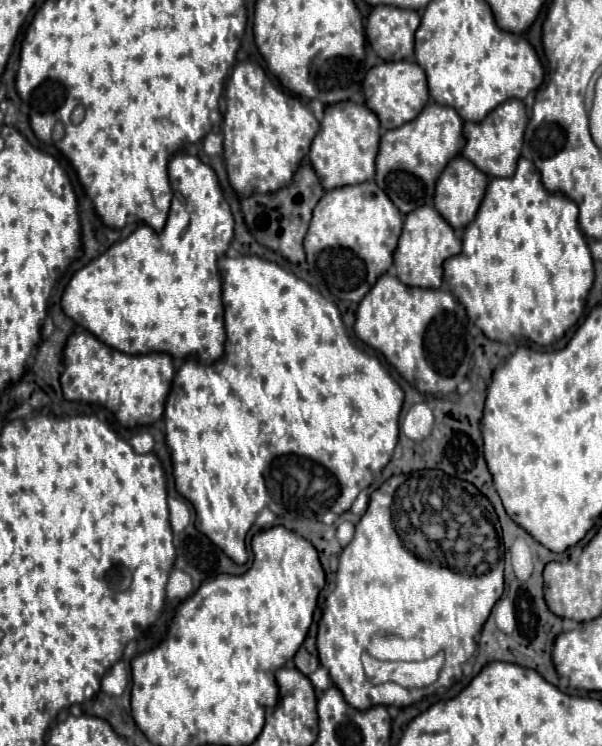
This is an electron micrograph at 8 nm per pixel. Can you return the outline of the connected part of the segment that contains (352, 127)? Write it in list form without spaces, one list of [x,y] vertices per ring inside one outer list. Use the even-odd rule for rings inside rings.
[[[339,103],[339,107],[327,107],[321,121],[321,131],[311,143],[309,161],[319,175],[325,191],[359,185],[375,179],[375,159],[379,153],[379,121],[373,111],[359,103]]]

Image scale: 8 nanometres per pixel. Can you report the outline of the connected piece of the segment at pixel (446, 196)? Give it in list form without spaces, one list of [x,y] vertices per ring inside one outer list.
[[[457,155],[441,173],[439,181],[437,181],[437,189],[435,189],[435,209],[447,219],[447,223],[453,229],[465,229],[467,223],[471,223],[471,219],[475,219],[477,211],[479,211],[479,203],[483,201],[483,195],[487,191],[487,175],[483,175],[483,171],[479,171],[469,159],[465,159],[463,155]]]

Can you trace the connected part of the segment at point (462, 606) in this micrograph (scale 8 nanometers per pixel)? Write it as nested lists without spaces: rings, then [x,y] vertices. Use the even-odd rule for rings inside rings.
[[[415,471],[415,473],[405,475],[405,477],[403,475],[391,477],[379,489],[375,489],[371,493],[367,513],[357,523],[353,541],[339,555],[337,585],[335,585],[335,591],[325,601],[323,617],[319,621],[319,633],[317,633],[317,649],[319,649],[321,667],[325,667],[329,671],[329,675],[333,679],[333,685],[343,693],[343,697],[347,699],[347,703],[351,707],[355,707],[357,711],[367,711],[367,709],[377,707],[377,705],[385,705],[385,707],[393,705],[397,709],[403,709],[403,707],[409,707],[409,705],[417,703],[419,697],[425,697],[425,693],[429,693],[429,689],[407,691],[407,689],[399,687],[397,683],[383,683],[383,685],[377,685],[377,687],[371,685],[371,681],[365,677],[363,665],[361,665],[361,653],[365,649],[373,657],[383,659],[383,661],[419,661],[419,659],[427,659],[427,657],[431,657],[431,655],[435,655],[437,651],[443,649],[445,651],[445,665],[443,665],[443,671],[439,675],[439,683],[431,685],[431,691],[437,691],[441,687],[449,689],[463,677],[463,665],[473,657],[473,653],[477,649],[475,637],[481,633],[483,623],[487,621],[493,605],[503,595],[503,545],[501,545],[501,539],[497,535],[495,521],[497,521],[497,515],[493,511],[493,505],[489,503],[489,499],[483,493],[479,493],[479,489],[475,485],[471,485],[467,481],[461,481],[461,479],[455,479],[455,477],[449,477],[443,471]]]

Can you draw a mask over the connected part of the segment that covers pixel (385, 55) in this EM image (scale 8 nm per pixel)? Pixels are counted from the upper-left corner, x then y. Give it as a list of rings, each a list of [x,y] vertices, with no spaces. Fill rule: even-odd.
[[[379,5],[367,19],[367,41],[383,61],[413,59],[415,31],[421,17],[417,11]]]

